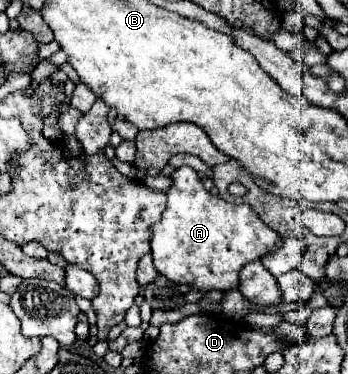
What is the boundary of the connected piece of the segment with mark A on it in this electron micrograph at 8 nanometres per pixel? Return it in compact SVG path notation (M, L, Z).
M181 166L173 176L173 184L167 190L167 208L163 212L163 218L153 226L153 238L151 238L151 254L155 262L155 270L177 284L189 284L193 290L209 292L209 290L221 290L229 292L239 286L239 272L245 264L261 260L265 254L281 246L281 236L273 232L247 204L233 206L219 196L211 196L197 172L189 166Z

